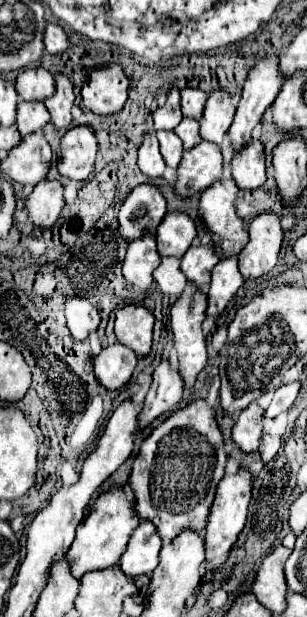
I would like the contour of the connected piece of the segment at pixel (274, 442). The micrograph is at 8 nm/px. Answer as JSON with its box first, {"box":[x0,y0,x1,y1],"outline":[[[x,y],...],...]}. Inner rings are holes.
{"box":[260,435,280,463],"outline":[[[264,435],[262,437],[262,445],[260,445],[260,457],[262,457],[262,463],[268,463],[270,459],[276,457],[280,449],[280,437],[272,437],[272,435]]]}

